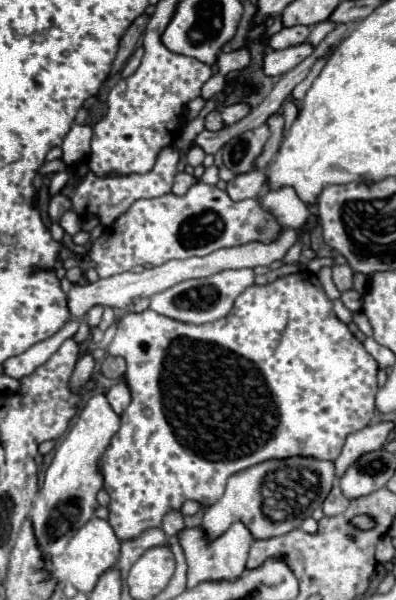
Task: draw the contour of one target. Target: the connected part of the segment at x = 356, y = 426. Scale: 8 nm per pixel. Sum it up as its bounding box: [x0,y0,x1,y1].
[99,272,377,542]

